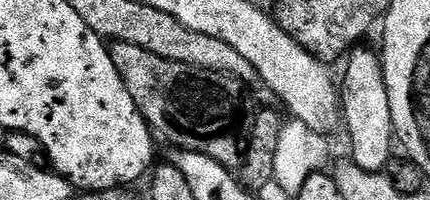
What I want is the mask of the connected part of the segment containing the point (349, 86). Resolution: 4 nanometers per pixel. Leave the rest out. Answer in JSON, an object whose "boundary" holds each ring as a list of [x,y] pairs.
{"boundary":[[[359,46],[349,52],[345,64],[343,80],[339,82],[339,108],[343,126],[346,126],[349,136],[349,156],[364,171],[380,173],[389,164],[393,154],[390,102],[380,57],[372,49]]]}

